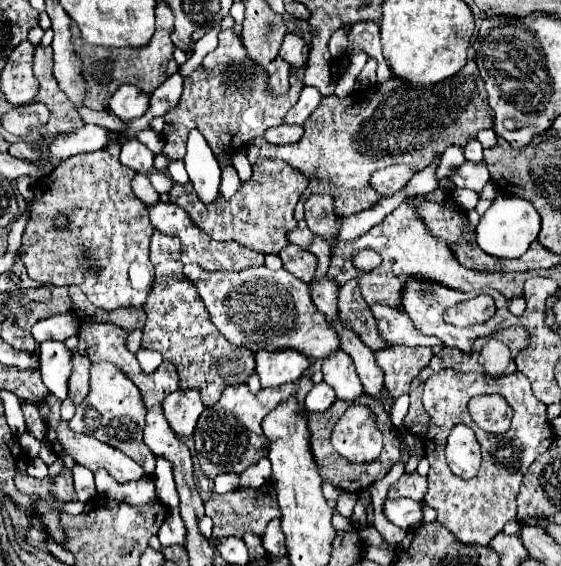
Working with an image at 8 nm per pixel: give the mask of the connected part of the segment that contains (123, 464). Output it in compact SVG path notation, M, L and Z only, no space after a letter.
M49 395L45 401L51 405L51 415L47 419L47 443L49 443L49 447L51 447L53 453L57 453L57 455L71 455L75 459L75 463L79 463L79 465L83 465L83 467L87 467L91 471L95 471L99 467L105 467L113 475L113 479L117 483L139 481L143 477L141 465L135 463L133 459L129 459L127 455L123 455L121 451L109 447L107 443L97 441L95 437L89 437L89 435L83 435L83 433L73 433L69 429L69 423L59 417L59 405L61 405L61 401L57 401L53 395Z

